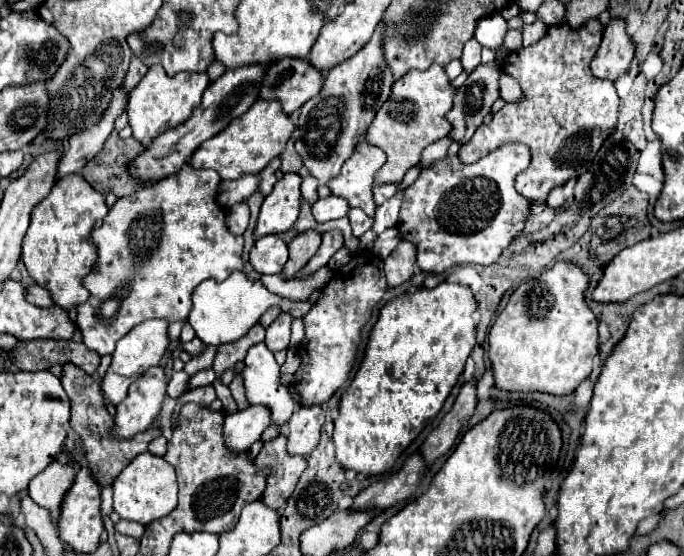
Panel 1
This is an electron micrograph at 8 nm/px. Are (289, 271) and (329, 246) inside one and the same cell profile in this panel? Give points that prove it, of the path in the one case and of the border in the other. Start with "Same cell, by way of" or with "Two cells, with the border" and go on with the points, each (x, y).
Two cells, with the border (296, 278), (296, 274), (305, 268), (305, 265), (309, 263), (309, 261), (313, 258), (313, 255), (316, 253), (316, 250), (321, 246), (322, 234)

